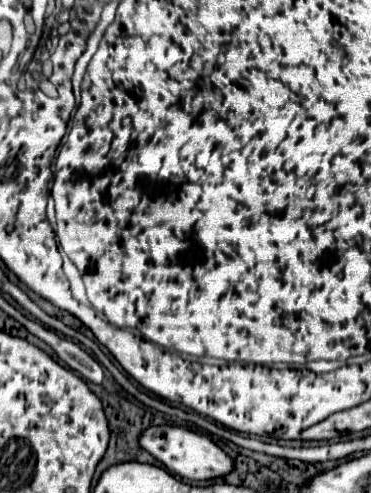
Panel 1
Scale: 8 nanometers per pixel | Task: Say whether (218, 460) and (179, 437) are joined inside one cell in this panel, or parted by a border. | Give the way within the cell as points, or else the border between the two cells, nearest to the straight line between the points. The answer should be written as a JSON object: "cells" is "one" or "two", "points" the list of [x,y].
{"cells":"one","points":[[180,436]]}

